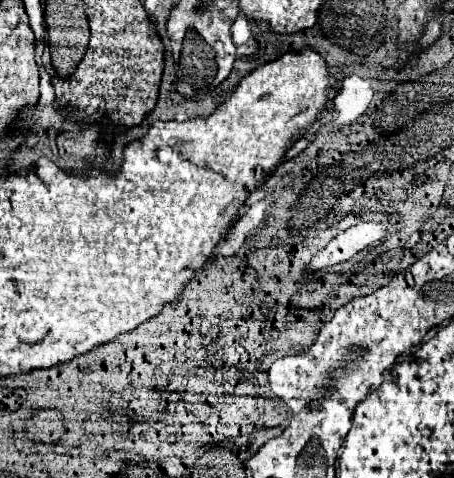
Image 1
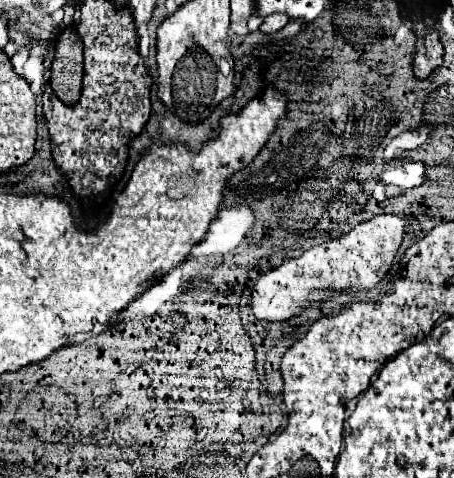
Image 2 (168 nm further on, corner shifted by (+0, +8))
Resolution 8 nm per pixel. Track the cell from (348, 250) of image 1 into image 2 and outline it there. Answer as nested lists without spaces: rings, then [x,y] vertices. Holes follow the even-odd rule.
[[[381,214],[355,226],[339,240],[331,240],[307,250],[303,256],[284,261],[267,274],[261,274],[251,288],[251,312],[255,320],[273,324],[301,316],[307,308],[331,300],[329,292],[367,292],[389,272],[405,236],[399,216]]]

